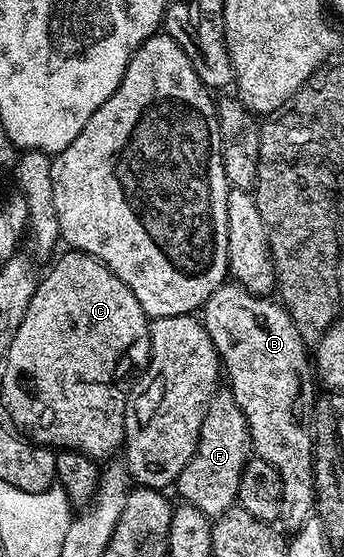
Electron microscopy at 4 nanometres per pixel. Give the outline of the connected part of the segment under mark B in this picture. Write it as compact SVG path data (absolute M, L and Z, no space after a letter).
M224 281L222 285L215 290L206 303L201 308L201 322L203 328L209 333L209 337L215 346L215 352L219 354L221 360L222 370L231 378L229 390L231 396L237 401L237 405L241 409L241 413L247 418L247 428L251 434L251 446L254 454L260 459L269 461L277 469L277 473L281 473L281 481L283 482L283 496L281 497L281 513L279 514L278 522L282 524L288 532L294 533L298 531L299 527L306 523L308 519L312 518L315 510L315 490L313 489L313 453L311 452L311 440L313 438L313 431L309 424L313 419L313 412L317 406L315 400L315 389L317 390L316 380L313 378L313 363L309 358L308 344L303 342L301 333L297 333L297 325L293 325L293 321L289 317L289 313L284 309L282 303L276 301L271 297L264 297L262 295L254 295L249 289L245 289L237 282Z

